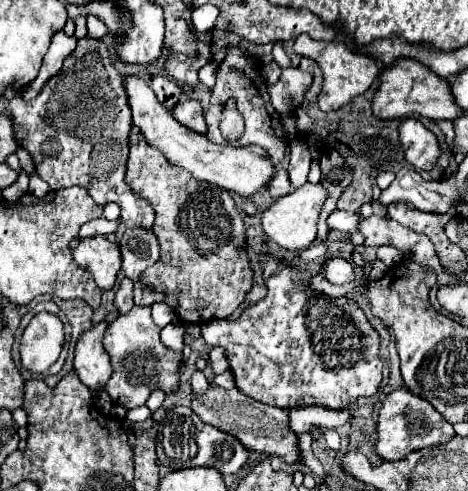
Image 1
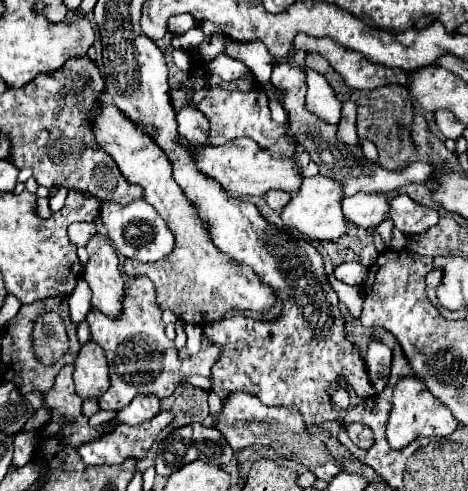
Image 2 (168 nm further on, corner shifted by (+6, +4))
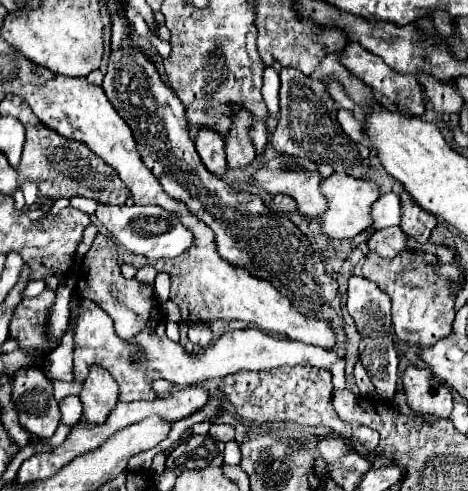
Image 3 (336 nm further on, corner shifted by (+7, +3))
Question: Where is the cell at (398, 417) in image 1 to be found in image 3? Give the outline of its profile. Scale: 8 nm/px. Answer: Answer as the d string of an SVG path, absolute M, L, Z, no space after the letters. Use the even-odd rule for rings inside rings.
M410 366L404 372L404 392L408 406L416 414L448 418L452 412L452 394L428 368Z

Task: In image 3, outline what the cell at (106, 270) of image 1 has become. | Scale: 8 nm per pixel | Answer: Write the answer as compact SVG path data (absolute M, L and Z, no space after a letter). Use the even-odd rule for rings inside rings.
M98 234L94 238L92 248L82 258L82 268L84 268L84 282L76 284L78 296L96 302L104 312L108 312L110 318L114 320L116 334L122 340L130 340L136 334L140 334L140 330L144 330L144 326L152 320L154 302L150 300L152 298L150 294L154 294L154 290L150 284L142 284L138 280L126 280L122 276L120 264L118 264L116 242L108 234Z

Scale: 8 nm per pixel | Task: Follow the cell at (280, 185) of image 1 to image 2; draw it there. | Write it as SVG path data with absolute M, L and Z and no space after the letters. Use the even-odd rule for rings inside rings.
M271 189L267 195L265 195L265 201L271 209L281 209L285 207L285 203L289 203L291 195L287 191L281 191L281 189Z

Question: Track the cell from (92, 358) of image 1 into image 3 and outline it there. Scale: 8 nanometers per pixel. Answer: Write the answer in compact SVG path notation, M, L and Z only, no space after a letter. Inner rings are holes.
M92 366L88 378L84 380L84 390L80 402L84 404L84 418L88 424L104 424L108 414L116 408L120 388L108 370L102 366Z

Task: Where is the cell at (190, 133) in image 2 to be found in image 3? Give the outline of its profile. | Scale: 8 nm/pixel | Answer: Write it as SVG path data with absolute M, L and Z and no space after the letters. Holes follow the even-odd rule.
M200 128L196 134L196 150L204 162L204 166L216 174L222 176L226 172L226 158L224 158L224 140L214 130Z

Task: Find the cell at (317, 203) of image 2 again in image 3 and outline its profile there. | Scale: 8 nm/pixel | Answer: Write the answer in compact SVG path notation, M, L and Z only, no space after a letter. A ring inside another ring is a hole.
M334 172L330 178L324 180L322 192L328 198L328 210L320 220L324 234L330 238L354 238L356 234L364 232L366 228L372 226L372 214L370 206L380 198L380 186L372 180L358 180L348 174L338 174Z

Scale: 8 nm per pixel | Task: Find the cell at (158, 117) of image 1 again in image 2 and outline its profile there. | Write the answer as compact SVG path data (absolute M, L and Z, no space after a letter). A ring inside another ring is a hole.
M241 137L233 139L221 147L213 145L189 145L183 143L191 153L193 161L197 161L197 167L201 173L207 173L207 177L213 177L219 181L219 185L231 193L233 197L253 197L253 195L265 195L269 189L283 189L283 191L297 191L301 185L301 175L295 169L291 159L283 159L277 153L271 153L267 149L261 149L253 139Z

